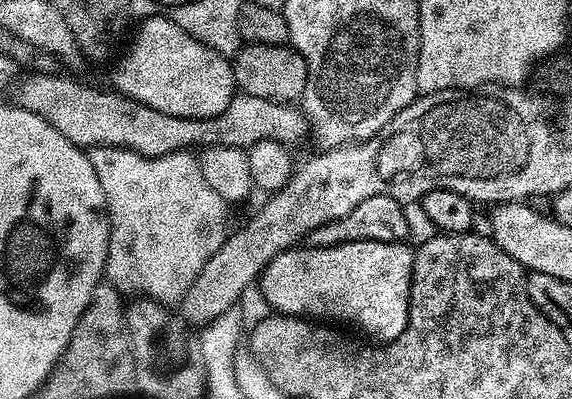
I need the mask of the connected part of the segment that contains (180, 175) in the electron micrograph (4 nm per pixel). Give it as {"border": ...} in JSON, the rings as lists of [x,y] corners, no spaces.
{"border":[[[95,145],[88,156],[92,171],[96,171],[96,179],[100,179],[100,187],[104,187],[106,210],[110,212],[105,280],[126,295],[141,295],[161,303],[181,302],[196,275],[200,275],[204,263],[208,263],[208,259],[212,259],[226,241],[228,202],[208,187],[208,179],[204,179],[204,171],[200,171],[197,156],[190,151],[145,157],[131,149]]]}

